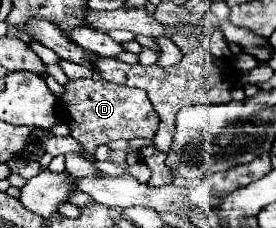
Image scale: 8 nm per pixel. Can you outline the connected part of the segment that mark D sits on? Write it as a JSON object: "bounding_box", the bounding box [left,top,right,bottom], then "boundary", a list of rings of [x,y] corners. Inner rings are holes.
{"bounding_box":[59,78,159,156],"boundary":[[[103,78],[71,80],[65,84],[65,92],[59,100],[59,116],[71,128],[71,136],[93,156],[95,148],[109,140],[131,140],[131,138],[153,138],[159,128],[157,112],[147,98],[145,90],[127,88]]]}

